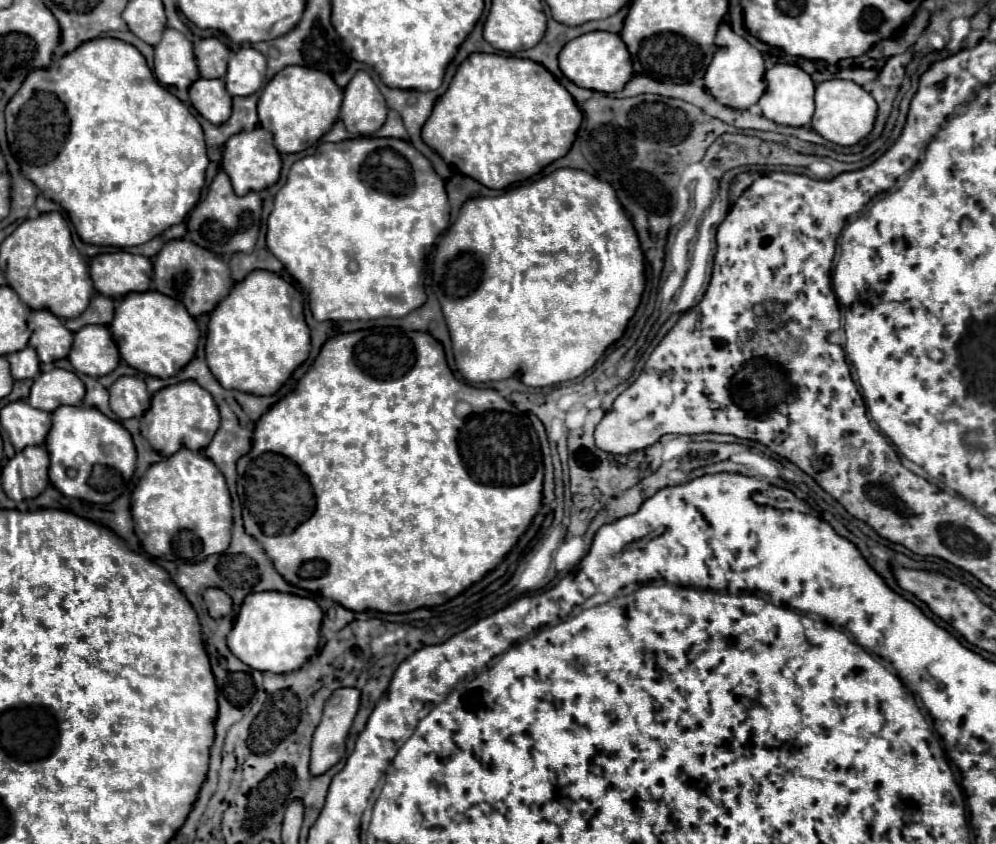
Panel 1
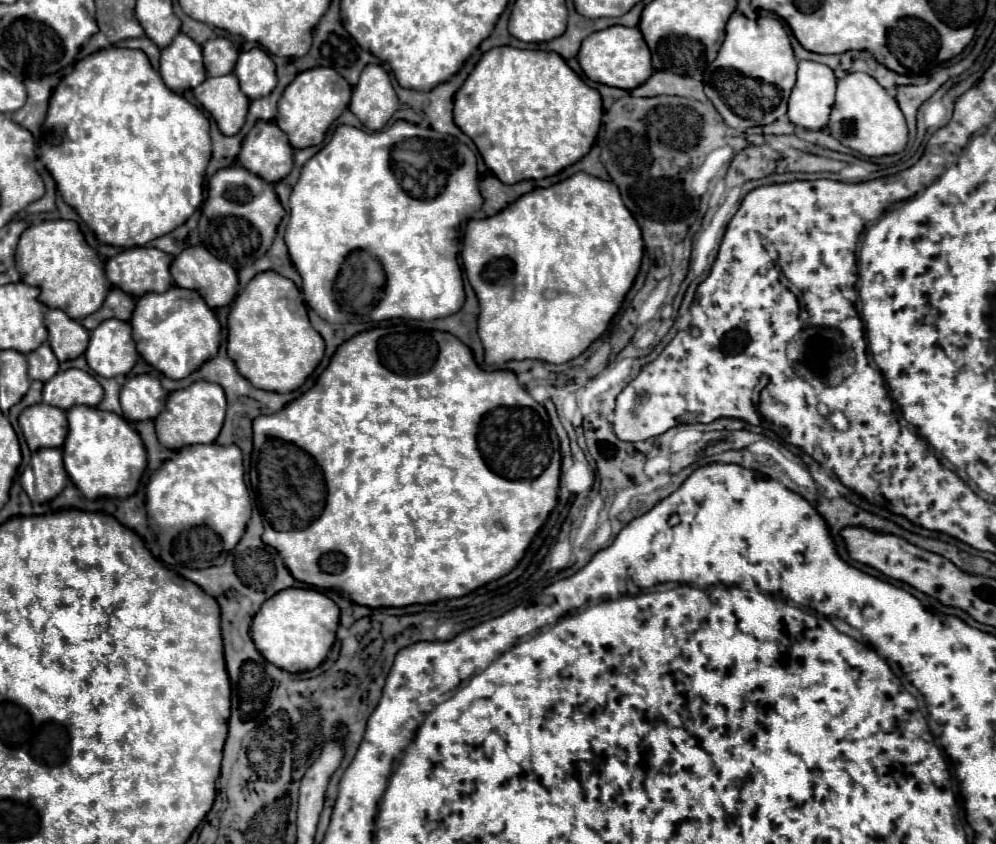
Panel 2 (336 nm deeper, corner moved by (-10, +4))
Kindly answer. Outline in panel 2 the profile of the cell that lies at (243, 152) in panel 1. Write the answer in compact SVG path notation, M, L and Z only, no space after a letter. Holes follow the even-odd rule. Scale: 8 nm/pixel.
M272 121L256 123L242 143L238 163L268 183L282 181L292 169L288 137Z

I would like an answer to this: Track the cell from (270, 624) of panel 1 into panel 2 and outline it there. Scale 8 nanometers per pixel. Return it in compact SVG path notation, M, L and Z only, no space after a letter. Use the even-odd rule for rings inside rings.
M291 587L276 593L274 597L262 603L260 611L252 621L250 635L256 651L260 651L264 659L274 663L276 667L290 673L310 671L316 669L326 659L336 639L338 615L340 611L330 597L314 588Z

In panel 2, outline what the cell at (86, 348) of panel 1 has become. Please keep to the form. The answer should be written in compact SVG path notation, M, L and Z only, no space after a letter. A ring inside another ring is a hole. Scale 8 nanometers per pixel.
M106 319L90 333L90 343L84 353L88 367L102 377L126 375L136 359L136 345L130 323L120 319Z

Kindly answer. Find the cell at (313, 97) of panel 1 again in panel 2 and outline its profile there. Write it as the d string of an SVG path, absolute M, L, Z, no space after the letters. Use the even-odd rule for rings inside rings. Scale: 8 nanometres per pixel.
M314 67L296 75L296 79L284 89L280 103L276 125L288 135L294 149L304 149L312 145L320 145L324 135L334 119L338 119L350 103L352 87L346 83L342 75L336 75L332 67Z

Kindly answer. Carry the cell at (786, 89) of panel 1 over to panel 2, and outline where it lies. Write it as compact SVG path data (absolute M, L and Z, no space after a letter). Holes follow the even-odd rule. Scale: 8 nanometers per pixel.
M814 61L798 63L798 81L788 99L788 119L804 129L822 129L834 105L834 73Z

